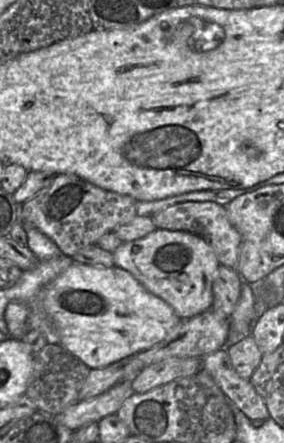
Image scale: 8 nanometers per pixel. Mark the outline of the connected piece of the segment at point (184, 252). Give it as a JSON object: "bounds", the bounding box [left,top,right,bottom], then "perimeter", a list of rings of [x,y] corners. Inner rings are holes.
{"bounds":[113,229,220,321],"perimeter":[[[157,229],[142,239],[123,243],[113,255],[115,267],[131,273],[149,292],[168,303],[183,321],[212,308],[213,281],[220,263],[201,237]]]}

